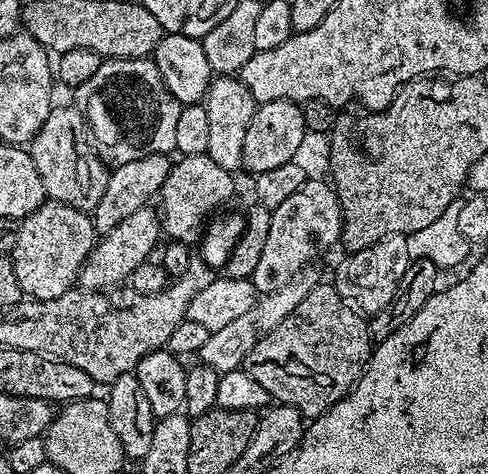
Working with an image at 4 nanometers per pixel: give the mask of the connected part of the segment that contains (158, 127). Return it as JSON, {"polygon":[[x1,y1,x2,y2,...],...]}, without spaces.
{"polygon":[[109,58,101,61,98,72,78,87,78,94,96,152,109,167,130,164,130,160,142,160,142,156,151,154,171,155,175,151,174,135,182,104,166,88,155,61,148,58]]}

